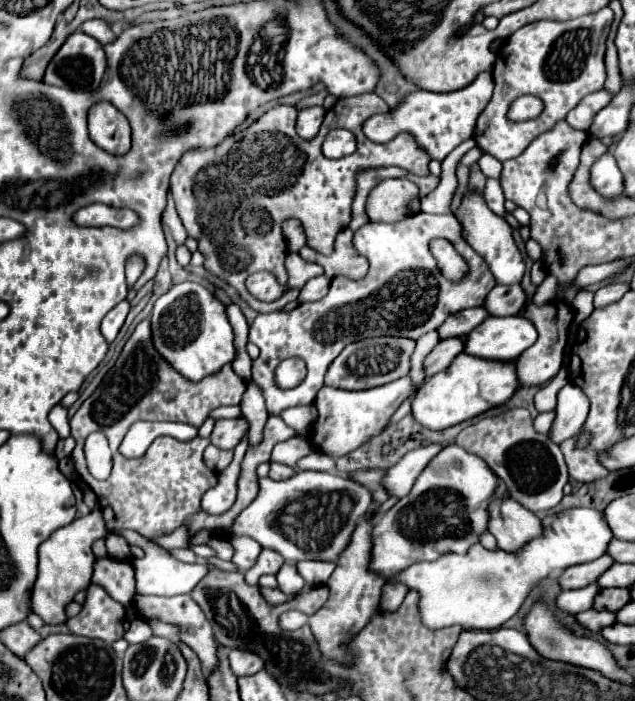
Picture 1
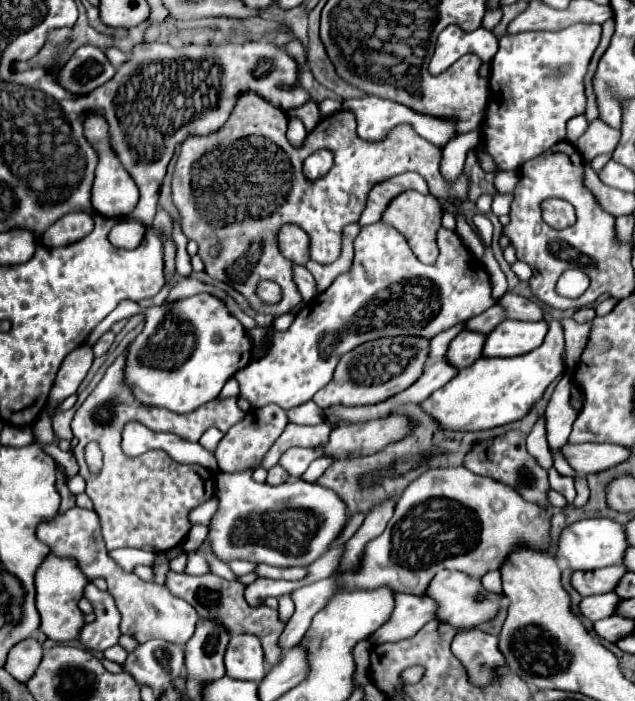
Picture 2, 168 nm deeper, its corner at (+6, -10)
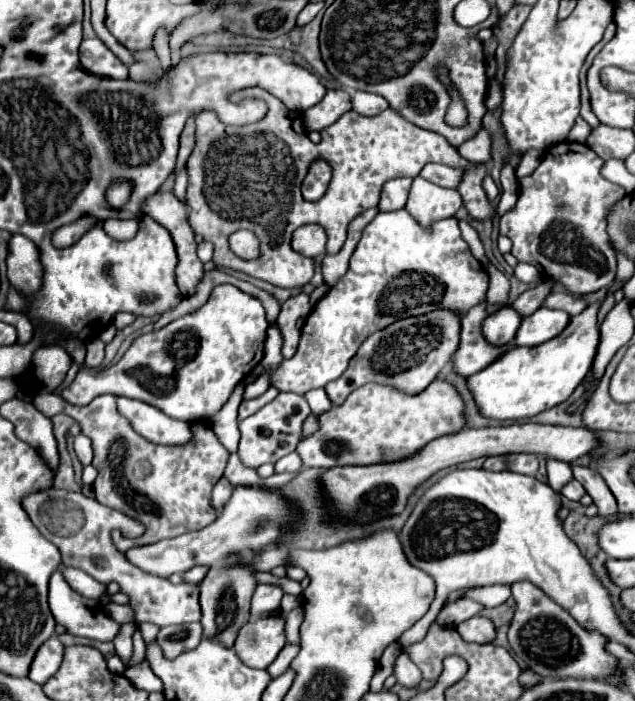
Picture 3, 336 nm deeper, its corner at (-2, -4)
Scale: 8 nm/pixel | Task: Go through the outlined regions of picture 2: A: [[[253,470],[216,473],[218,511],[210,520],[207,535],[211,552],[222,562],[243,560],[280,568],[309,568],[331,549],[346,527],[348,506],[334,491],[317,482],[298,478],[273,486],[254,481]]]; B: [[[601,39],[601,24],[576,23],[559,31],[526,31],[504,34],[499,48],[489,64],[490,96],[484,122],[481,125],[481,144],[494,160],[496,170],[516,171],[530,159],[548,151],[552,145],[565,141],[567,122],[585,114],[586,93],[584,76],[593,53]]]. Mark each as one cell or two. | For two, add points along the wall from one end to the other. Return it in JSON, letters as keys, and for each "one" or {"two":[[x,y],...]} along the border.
{"A":"one","B":"one"}

